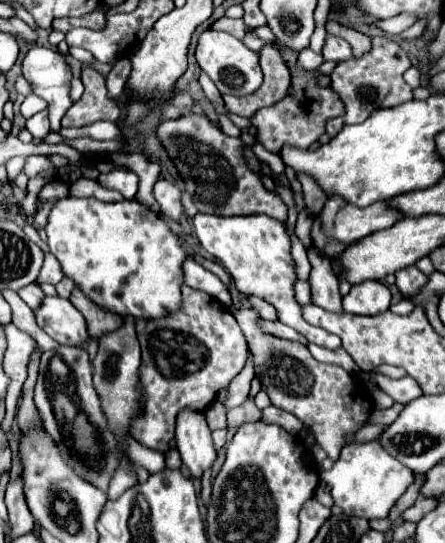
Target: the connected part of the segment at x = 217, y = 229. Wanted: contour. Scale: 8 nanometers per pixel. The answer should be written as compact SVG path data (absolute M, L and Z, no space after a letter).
M198 213L194 217L194 227L200 245L228 271L234 281L234 287L242 295L256 295L272 303L278 309L282 323L300 331L310 343L316 343L326 349L340 347L340 337L328 333L322 327L310 325L302 317L302 307L294 297L296 283L296 263L290 255L290 235L282 223L268 219L268 215L248 215L248 217L216 217Z

